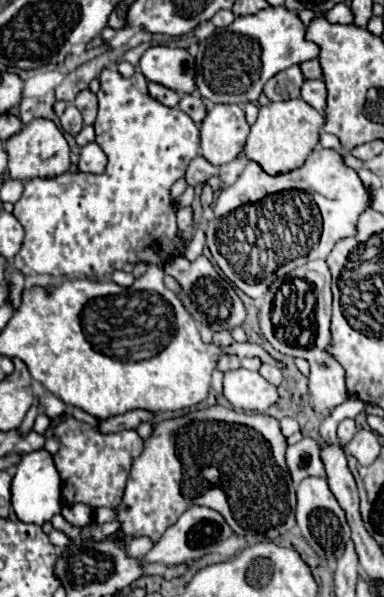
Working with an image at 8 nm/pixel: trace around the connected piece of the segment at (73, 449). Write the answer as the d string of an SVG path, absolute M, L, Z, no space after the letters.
M60 416L52 420L52 426L46 430L48 436L60 438L60 450L54 456L56 468L62 478L62 496L68 504L82 502L92 508L106 506L116 508L120 504L120 494L124 494L128 470L132 458L142 450L142 438L136 430L122 430L116 434L100 434L86 422L78 422L72 416Z

